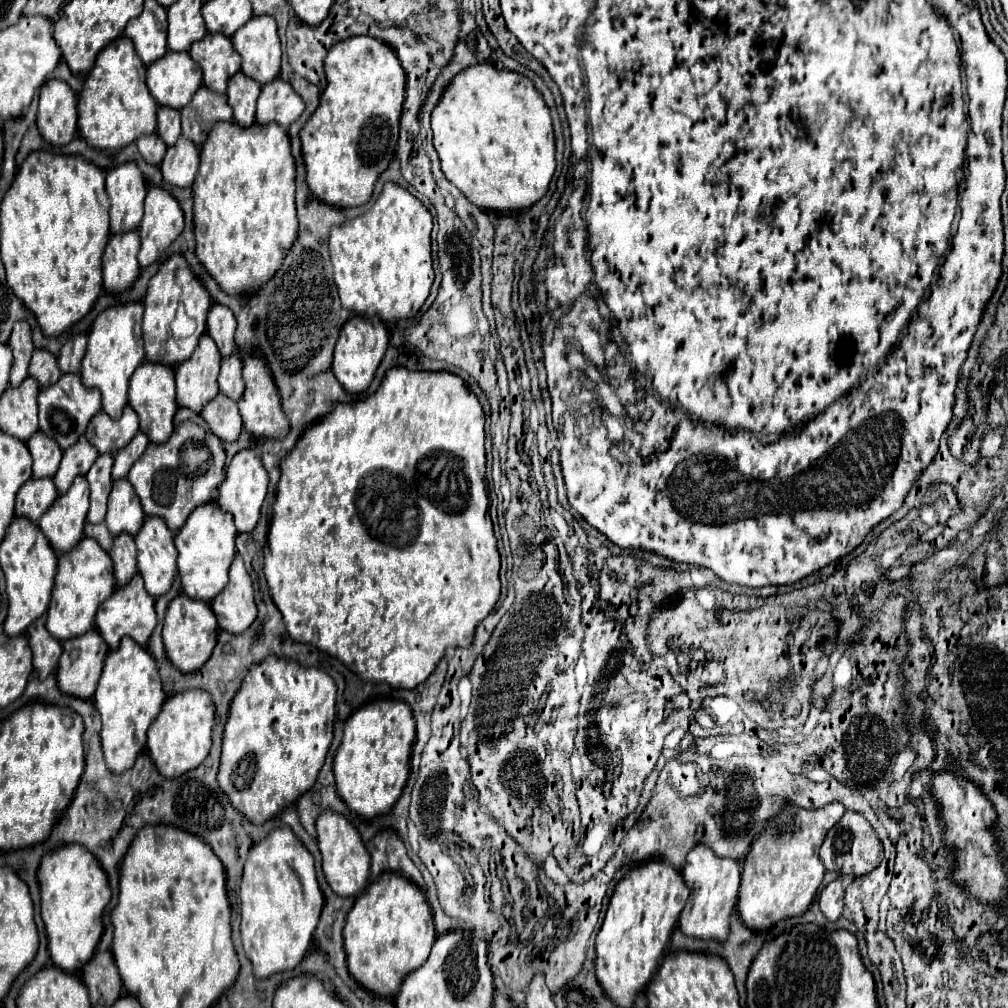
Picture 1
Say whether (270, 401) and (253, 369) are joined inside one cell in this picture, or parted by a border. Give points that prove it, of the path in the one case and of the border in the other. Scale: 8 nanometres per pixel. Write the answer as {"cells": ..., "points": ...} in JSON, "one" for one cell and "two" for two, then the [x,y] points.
{"cells":"one","points":[[261,378]]}

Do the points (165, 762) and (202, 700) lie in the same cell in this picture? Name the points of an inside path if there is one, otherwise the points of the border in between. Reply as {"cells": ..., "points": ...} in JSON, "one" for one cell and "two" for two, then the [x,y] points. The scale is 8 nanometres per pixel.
{"cells":"one","points":[[179,726]]}

